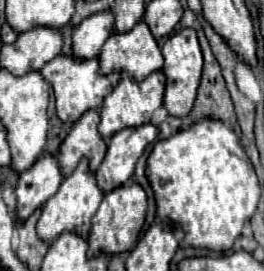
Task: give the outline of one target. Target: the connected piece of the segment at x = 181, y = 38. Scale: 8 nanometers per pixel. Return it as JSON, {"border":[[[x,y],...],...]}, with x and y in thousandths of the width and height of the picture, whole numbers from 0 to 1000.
{"border":[[[689,107],[667,129],[644,129],[614,173],[614,210],[621,210],[614,269],[629,284],[621,395],[652,432],[705,432],[735,387],[758,277],[765,277],[765,196],[758,196],[742,114],[735,107]]]}

